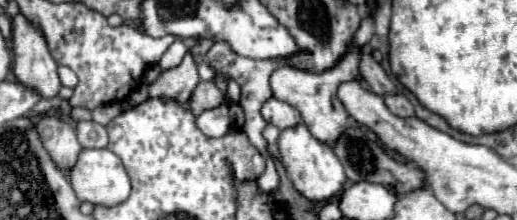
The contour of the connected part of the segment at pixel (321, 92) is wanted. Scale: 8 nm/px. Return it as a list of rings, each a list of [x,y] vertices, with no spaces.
[[[353,46],[337,68],[327,70],[323,74],[293,70],[289,66],[277,68],[271,74],[271,88],[275,98],[281,98],[283,102],[289,102],[293,108],[299,110],[301,120],[317,140],[321,140],[327,146],[335,146],[335,142],[339,140],[339,136],[345,132],[347,126],[347,112],[337,97],[337,89],[339,84],[355,80],[357,74],[359,74],[359,46]]]

